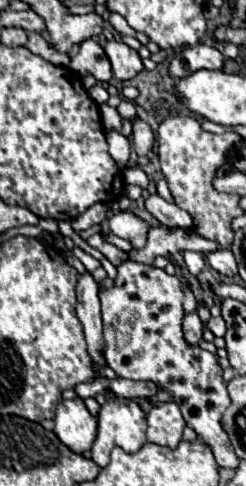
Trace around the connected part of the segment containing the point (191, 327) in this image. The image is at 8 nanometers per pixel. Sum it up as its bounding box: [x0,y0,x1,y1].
[182,311,202,345]

